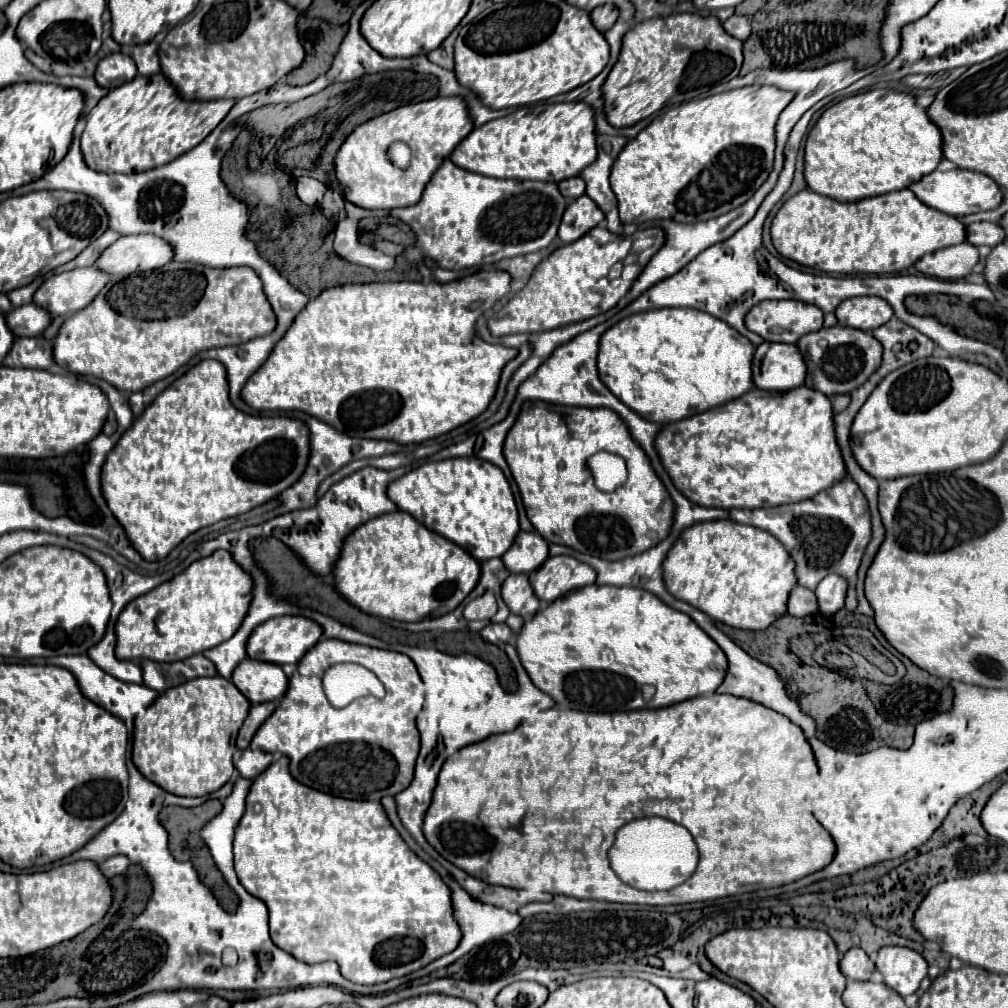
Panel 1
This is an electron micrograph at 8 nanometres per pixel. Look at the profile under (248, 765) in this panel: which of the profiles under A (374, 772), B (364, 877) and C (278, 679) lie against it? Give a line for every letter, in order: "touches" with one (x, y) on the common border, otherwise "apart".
A: touches (262, 750)
B: touches (265, 768)
C: apart

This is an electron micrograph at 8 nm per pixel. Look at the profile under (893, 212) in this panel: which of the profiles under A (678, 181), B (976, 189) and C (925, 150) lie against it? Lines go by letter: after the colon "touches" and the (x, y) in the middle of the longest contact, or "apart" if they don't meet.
A: apart
B: touches (931, 206)
C: touches (854, 200)

